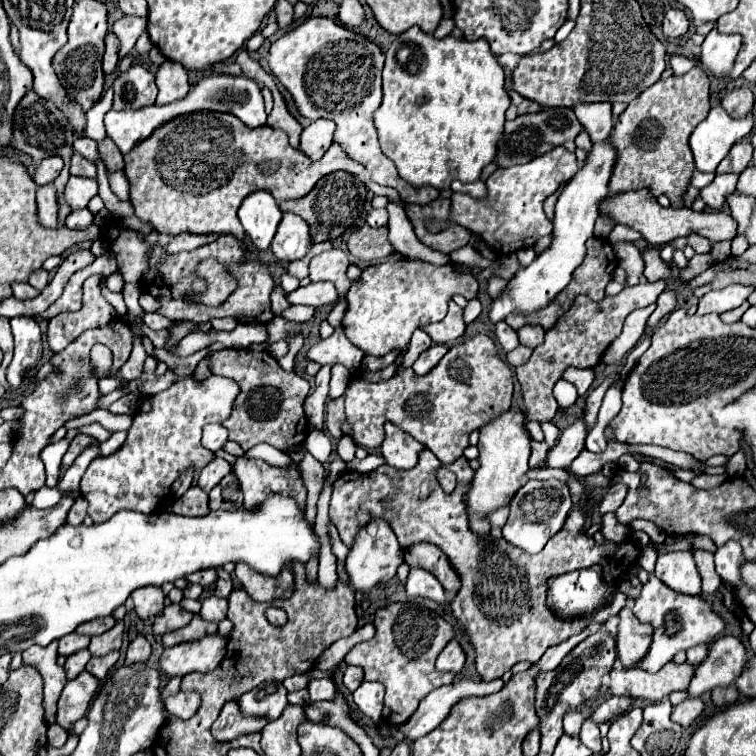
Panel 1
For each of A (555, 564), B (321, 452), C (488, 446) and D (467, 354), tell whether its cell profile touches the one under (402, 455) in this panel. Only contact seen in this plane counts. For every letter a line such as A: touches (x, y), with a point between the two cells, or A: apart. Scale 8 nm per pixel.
A: touches (407, 469)
B: apart
C: apart
D: touches (400, 429)

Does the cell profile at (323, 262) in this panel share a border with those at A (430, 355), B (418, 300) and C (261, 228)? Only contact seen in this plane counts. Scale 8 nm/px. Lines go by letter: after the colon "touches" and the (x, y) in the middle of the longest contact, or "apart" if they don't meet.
A: apart
B: touches (349, 289)
C: apart

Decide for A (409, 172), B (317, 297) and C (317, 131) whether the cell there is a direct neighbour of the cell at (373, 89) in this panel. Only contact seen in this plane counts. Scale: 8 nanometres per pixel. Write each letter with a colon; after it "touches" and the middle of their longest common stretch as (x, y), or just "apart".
A: touches (378, 140)
B: apart
C: touches (332, 121)

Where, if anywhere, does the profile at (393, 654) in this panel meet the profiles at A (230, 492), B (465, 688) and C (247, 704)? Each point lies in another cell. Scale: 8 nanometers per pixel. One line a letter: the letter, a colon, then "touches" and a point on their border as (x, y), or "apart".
A: apart
B: touches (424, 697)
C: apart

